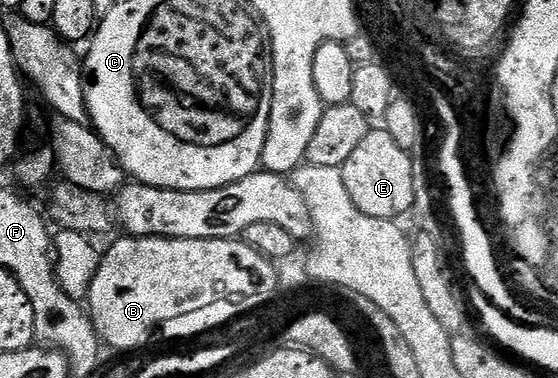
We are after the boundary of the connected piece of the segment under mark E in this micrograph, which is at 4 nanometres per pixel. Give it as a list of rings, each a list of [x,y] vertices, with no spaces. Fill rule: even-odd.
[[[370,130],[366,134],[362,146],[358,146],[358,150],[354,150],[354,154],[350,154],[350,158],[346,158],[342,171],[346,182],[346,190],[350,190],[350,198],[354,198],[354,206],[358,206],[358,210],[362,210],[362,214],[370,214],[370,218],[396,220],[401,218],[400,216],[406,215],[408,211],[411,213],[414,208],[413,157],[406,150],[402,150],[402,146],[398,146],[398,142],[394,142],[394,138],[390,138],[390,134],[386,130],[379,131]]]

